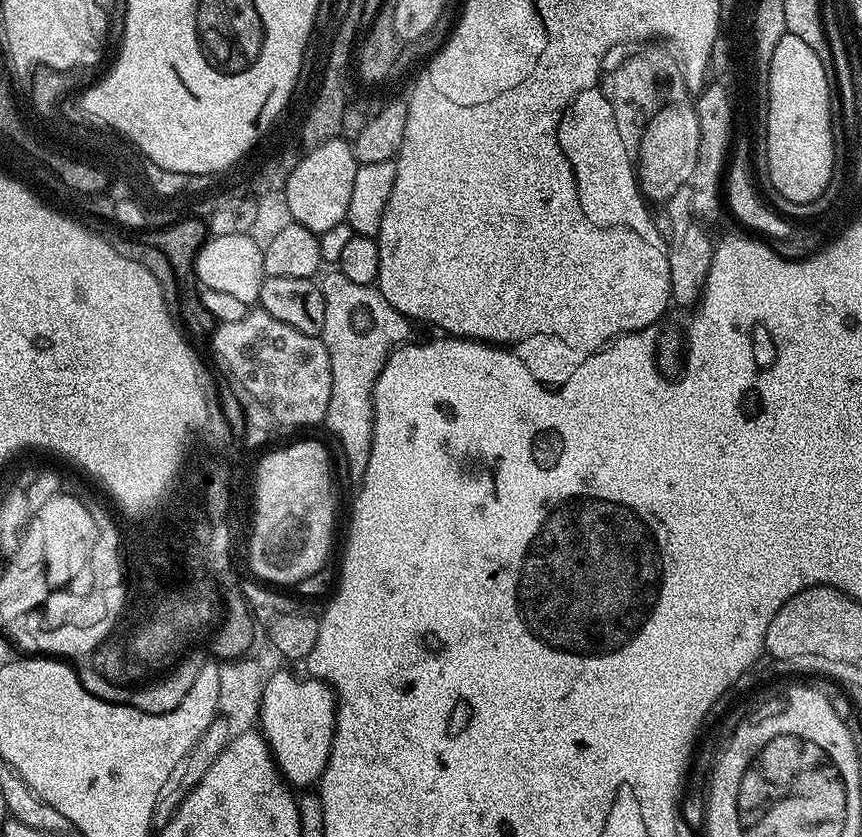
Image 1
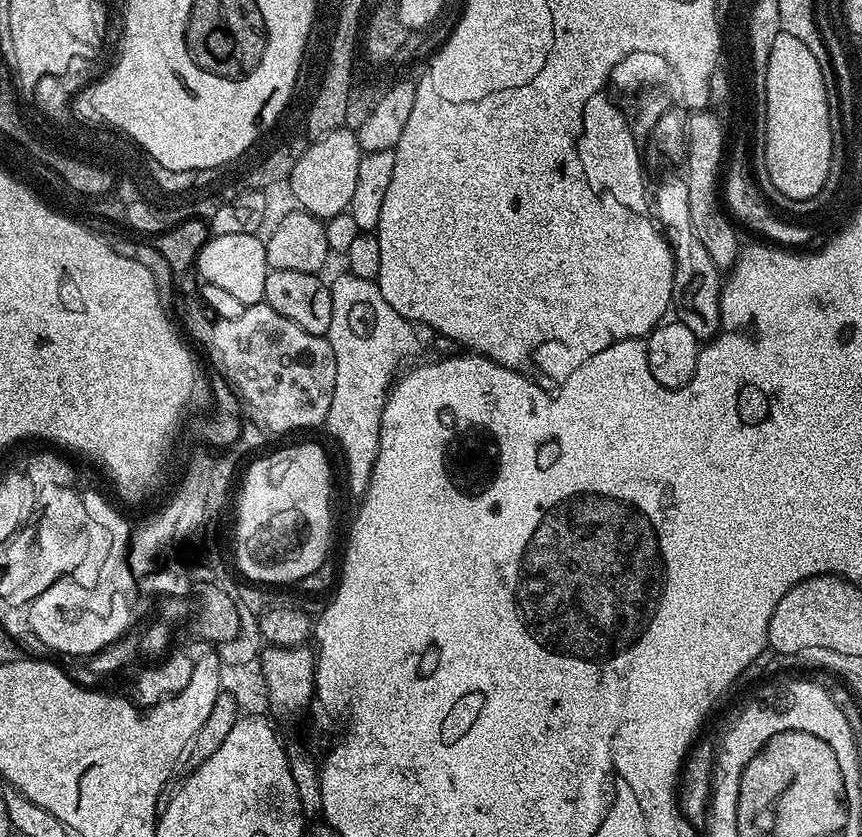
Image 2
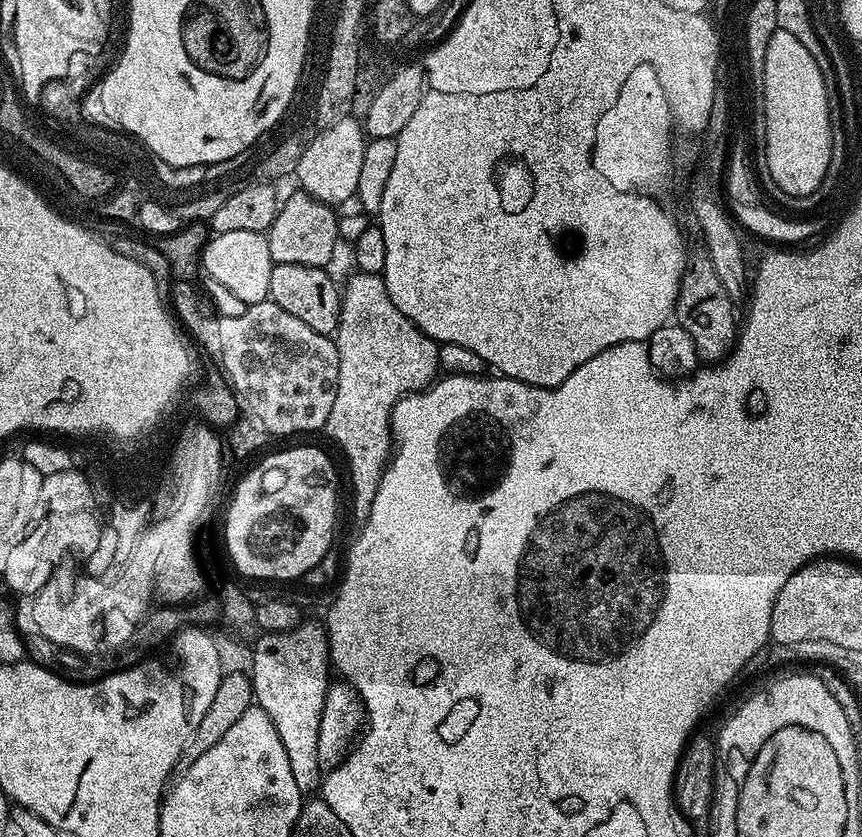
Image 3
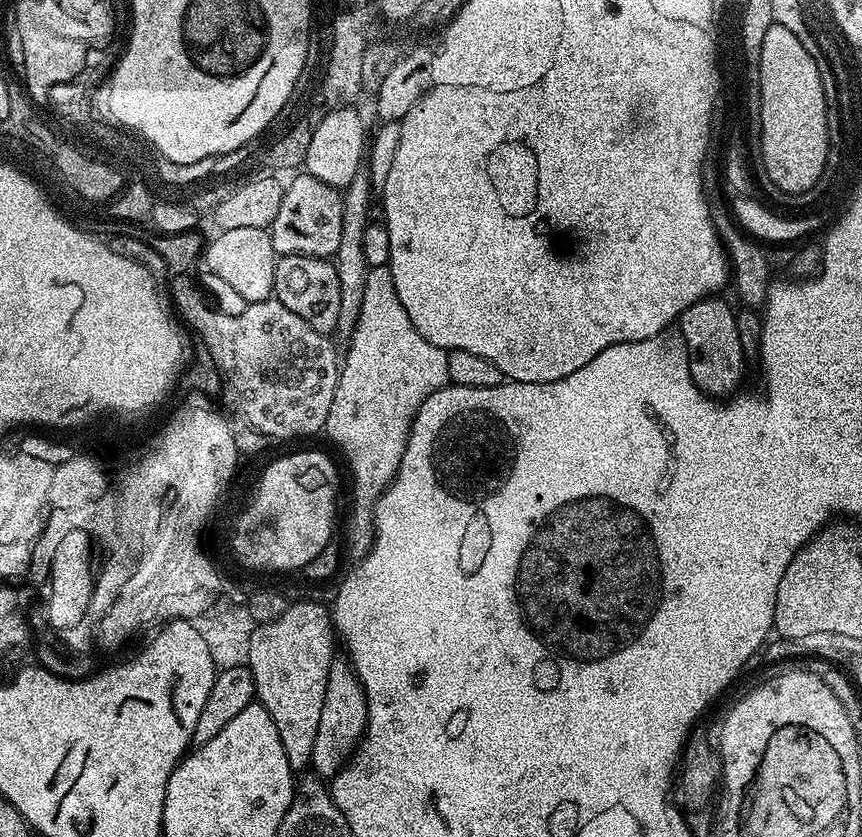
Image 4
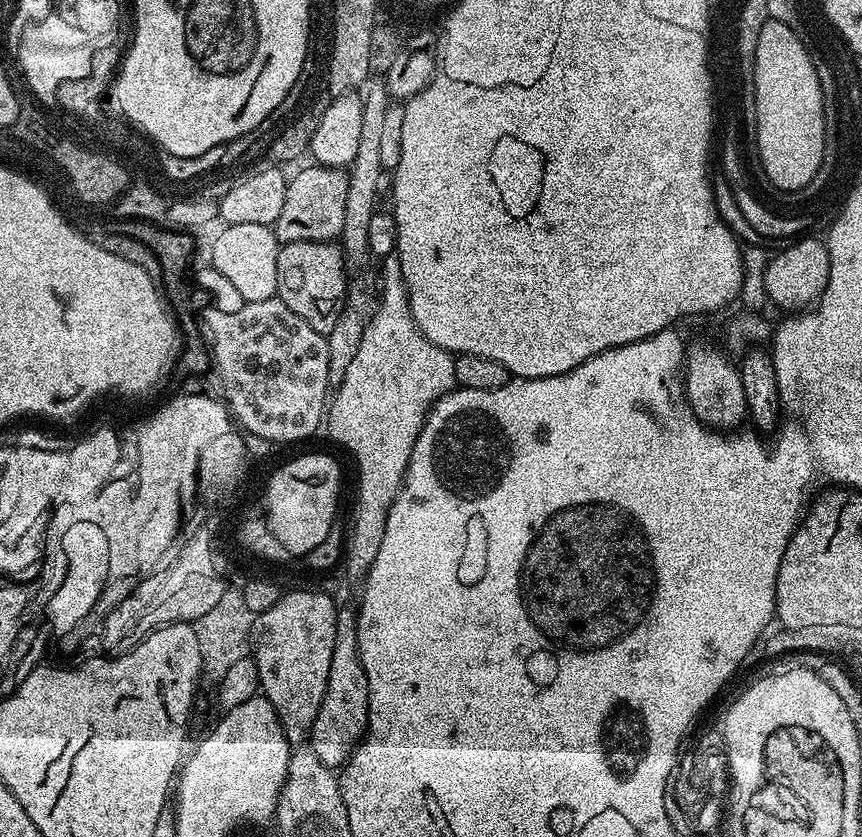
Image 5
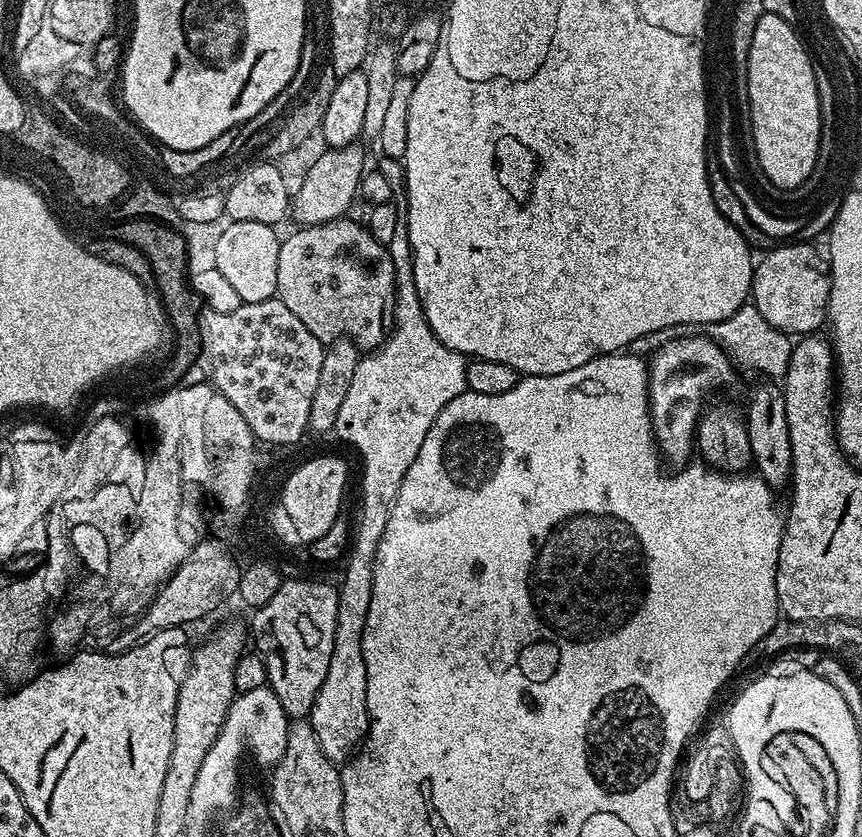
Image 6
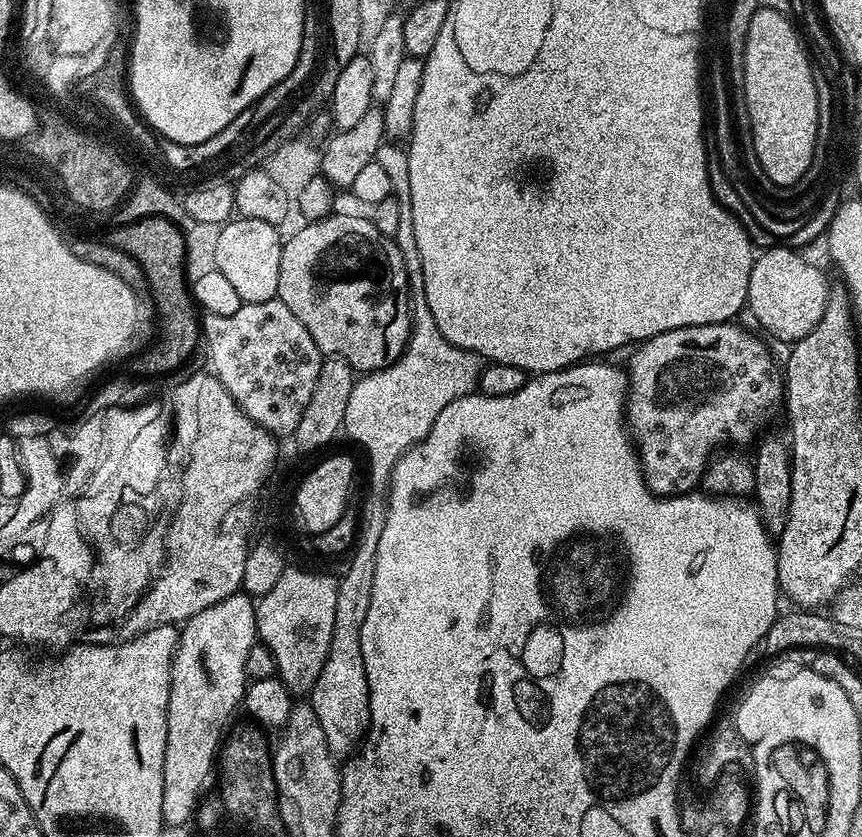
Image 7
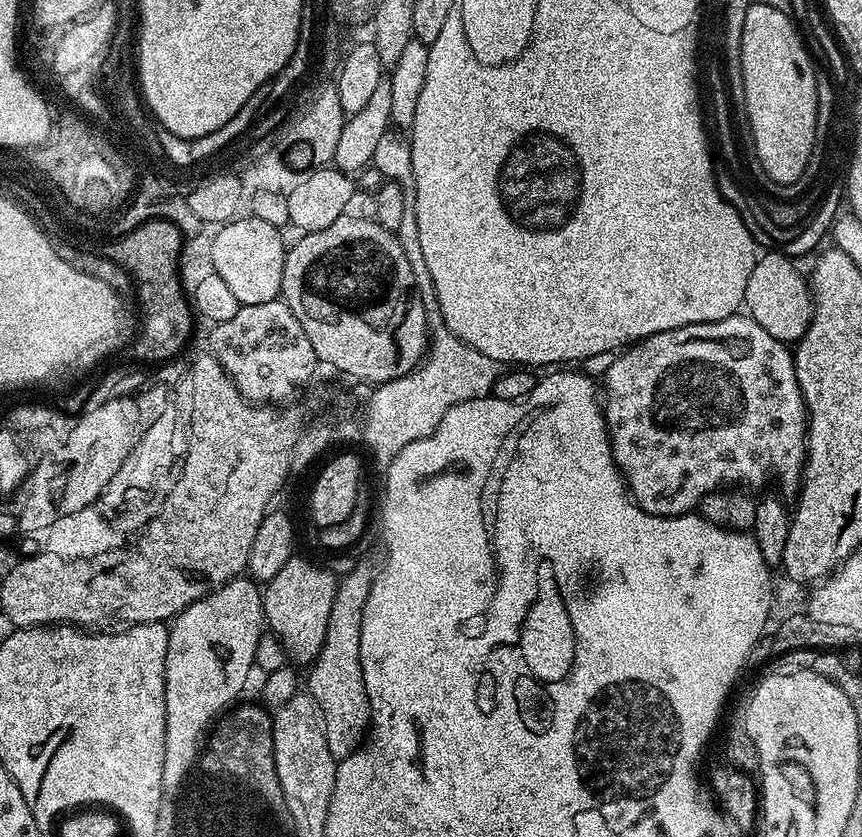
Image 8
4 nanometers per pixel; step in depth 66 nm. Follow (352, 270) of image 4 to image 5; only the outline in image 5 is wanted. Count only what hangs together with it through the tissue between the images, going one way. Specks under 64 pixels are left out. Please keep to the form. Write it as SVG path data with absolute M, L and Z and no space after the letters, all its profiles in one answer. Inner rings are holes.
M372 78L362 88L362 135L358 141L358 154L354 154L354 162L347 169L348 189L346 190L346 218L342 222L338 240L342 245L344 264L348 274L353 277L353 284L349 287L339 309L334 330L326 333L328 338L328 349L330 350L330 378L329 385L339 386L346 378L346 370L358 354L358 346L362 346L362 334L366 330L368 321L372 319L373 305L371 299L363 287L364 280L358 275L362 266L370 260L373 255L370 250L370 241L366 238L370 226L370 218L378 210L376 199L380 196L380 175L385 175L386 169L382 166L380 157L380 136L382 125L386 119L386 110L390 103L387 83L380 78Z

